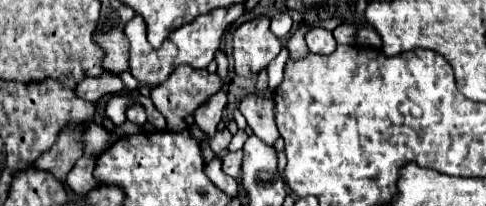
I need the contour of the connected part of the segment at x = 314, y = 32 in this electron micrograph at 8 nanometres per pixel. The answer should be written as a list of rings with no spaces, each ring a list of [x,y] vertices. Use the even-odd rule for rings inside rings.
[[[311,29],[305,33],[305,41],[311,53],[319,53],[319,55],[331,55],[337,49],[337,41],[333,37],[331,31],[327,29]]]

